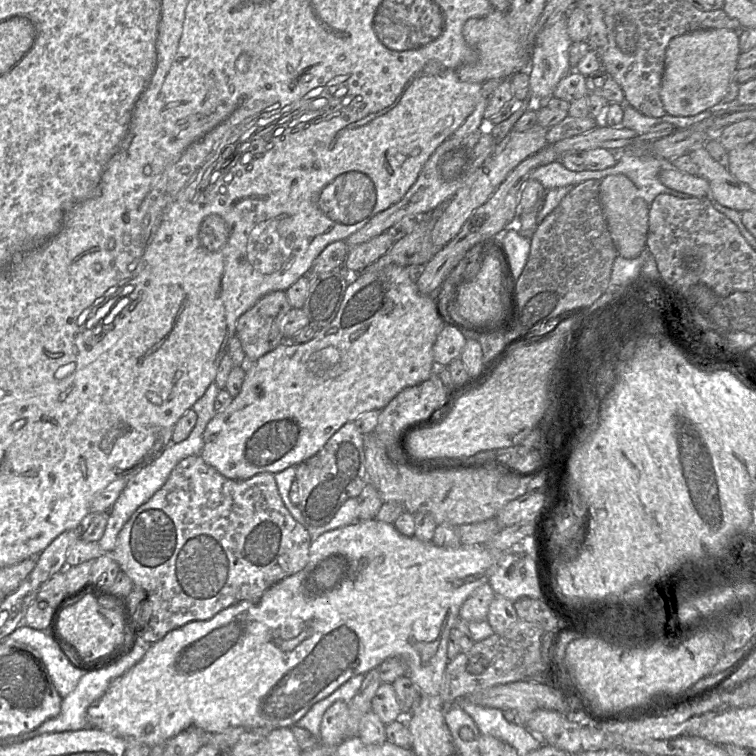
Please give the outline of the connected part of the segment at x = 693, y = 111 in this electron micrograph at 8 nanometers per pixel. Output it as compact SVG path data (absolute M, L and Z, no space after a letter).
M702 29L670 40L665 55L660 97L667 114L693 116L720 104L737 68L739 31Z

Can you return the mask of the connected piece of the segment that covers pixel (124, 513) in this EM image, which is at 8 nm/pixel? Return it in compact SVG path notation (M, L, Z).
M212 382L203 396L194 403L192 409L197 414L197 421L191 433L185 440L179 443L171 443L152 462L136 472L130 473L129 476L125 476L127 479L127 484L107 513L108 519L105 531L101 539L98 541L99 547L103 553L113 551L118 534L124 524L129 520L138 507L146 503L165 484L171 471L177 465L177 463L188 456L200 454L203 447L203 432L208 422L216 414L214 409L214 401L219 391L220 389L216 383Z

